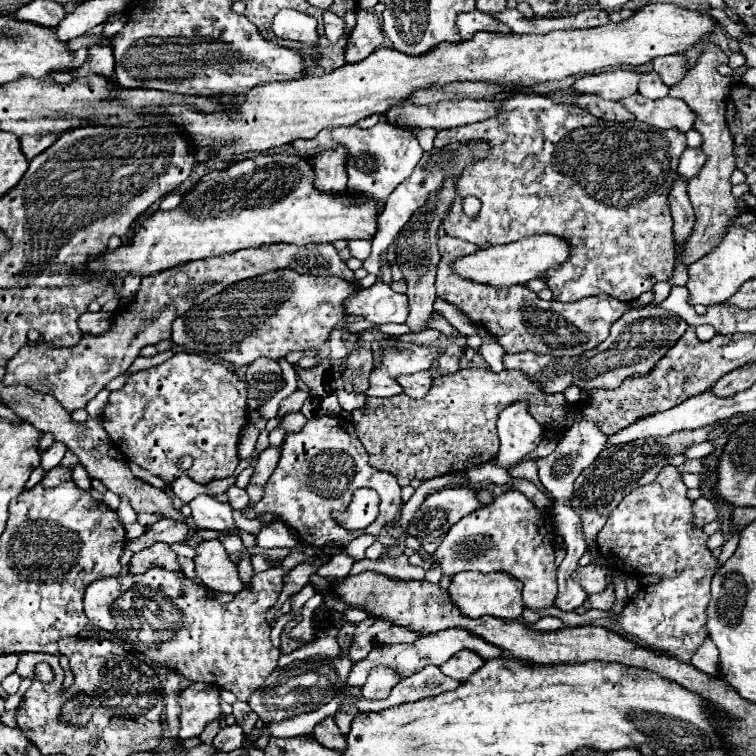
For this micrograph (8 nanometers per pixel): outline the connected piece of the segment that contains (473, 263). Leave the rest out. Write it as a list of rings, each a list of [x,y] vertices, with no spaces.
[[[539,234],[539,236],[521,238],[513,244],[503,244],[503,246],[491,246],[491,248],[485,248],[485,250],[477,250],[471,256],[459,258],[453,264],[453,270],[457,274],[461,274],[463,278],[473,280],[473,282],[505,288],[505,286],[513,286],[513,284],[527,284],[529,280],[537,278],[539,274],[547,272],[549,268],[559,266],[561,262],[567,262],[569,252],[573,252],[573,248],[569,246],[569,242],[565,242],[565,238],[557,238],[553,234],[549,234],[549,236]]]

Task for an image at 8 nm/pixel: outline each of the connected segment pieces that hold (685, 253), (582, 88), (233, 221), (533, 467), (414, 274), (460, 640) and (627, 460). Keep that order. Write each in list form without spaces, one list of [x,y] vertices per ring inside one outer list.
[[[707,42],[703,46],[699,60],[689,68],[689,74],[681,82],[677,82],[677,86],[669,88],[669,96],[685,100],[687,106],[697,114],[697,122],[693,124],[693,128],[703,136],[701,150],[707,156],[703,170],[689,180],[689,200],[693,204],[697,218],[695,218],[693,232],[679,248],[681,260],[685,264],[693,264],[705,254],[709,254],[709,250],[717,248],[721,244],[721,238],[725,236],[729,222],[733,222],[733,218],[737,218],[741,210],[749,208],[747,202],[733,198],[731,182],[729,182],[729,176],[735,170],[735,158],[733,158],[733,138],[725,126],[725,100],[727,100],[733,78],[717,72],[717,66],[725,62],[727,62],[725,52],[717,44]]]
[[[611,70],[593,76],[581,76],[573,82],[573,94],[599,94],[607,100],[621,100],[633,92],[637,92],[639,76],[633,70]]]
[[[281,152],[281,154],[253,154],[251,158],[247,160],[241,160],[241,162],[235,162],[229,166],[229,170],[213,170],[209,174],[205,174],[197,186],[187,192],[183,196],[183,202],[175,208],[175,210],[157,210],[153,216],[149,216],[143,226],[137,230],[137,234],[133,236],[131,242],[123,244],[121,248],[117,248],[115,252],[105,252],[101,258],[89,262],[89,268],[95,272],[113,272],[117,276],[121,276],[119,272],[129,272],[129,274],[137,274],[137,276],[147,276],[147,274],[153,274],[153,272],[161,272],[165,268],[173,268],[173,266],[179,266],[179,262],[189,262],[189,260],[203,260],[203,258],[209,258],[209,256],[221,256],[221,254],[229,254],[229,252],[237,252],[237,250],[243,250],[243,248],[255,248],[255,246],[261,246],[261,244],[275,244],[275,242],[287,242],[287,244],[297,244],[297,246],[303,246],[303,244],[311,244],[311,242],[335,242],[335,240],[355,240],[355,238],[361,238],[361,240],[371,240],[373,234],[377,234],[377,200],[375,198],[365,198],[361,194],[329,194],[329,192],[321,192],[313,186],[313,176],[315,176],[315,168],[313,164],[303,158],[303,156],[295,156],[295,154],[287,154],[287,152]]]
[[[529,458],[529,460],[523,460],[523,462],[519,462],[511,472],[509,472],[511,476],[515,476],[515,478],[525,478],[525,480],[531,480],[547,498],[549,498],[549,494],[545,492],[545,488],[541,486],[541,480],[539,480],[539,476],[537,476],[537,458]]]
[[[447,178],[443,188],[429,196],[425,206],[421,206],[411,220],[403,226],[401,234],[397,236],[397,254],[395,260],[399,264],[399,270],[403,272],[403,280],[407,282],[407,296],[409,296],[409,318],[407,326],[411,332],[421,332],[427,328],[427,322],[433,314],[433,302],[437,298],[435,292],[435,270],[439,262],[439,250],[437,250],[437,230],[441,226],[441,220],[445,218],[449,204],[455,196],[455,178]]]
[[[441,630],[437,634],[427,634],[427,636],[421,636],[417,642],[413,644],[389,644],[389,646],[377,646],[375,650],[369,652],[367,658],[359,660],[351,672],[349,672],[349,678],[347,678],[347,688],[353,688],[353,686],[363,686],[369,672],[377,666],[389,666],[393,670],[397,670],[397,674],[401,674],[401,678],[409,676],[409,674],[415,674],[417,670],[421,670],[423,666],[429,666],[429,664],[435,664],[435,666],[441,666],[443,662],[447,662],[453,654],[457,654],[459,650],[473,650],[477,654],[481,654],[483,660],[493,660],[493,658],[501,658],[505,652],[503,650],[497,650],[497,646],[489,646],[489,642],[485,642],[483,638],[477,638],[475,634],[469,634],[469,630]]]
[[[715,422],[713,426],[703,426],[701,430],[681,430],[677,434],[669,434],[663,438],[641,438],[633,440],[621,446],[605,448],[597,460],[589,466],[589,470],[583,470],[581,476],[575,480],[575,494],[573,494],[573,506],[581,514],[583,532],[587,536],[587,542],[595,540],[595,534],[603,528],[613,508],[627,496],[631,490],[651,484],[663,466],[669,464],[669,460],[675,454],[683,454],[689,446],[705,442],[709,438],[709,432],[719,428],[723,422]]]

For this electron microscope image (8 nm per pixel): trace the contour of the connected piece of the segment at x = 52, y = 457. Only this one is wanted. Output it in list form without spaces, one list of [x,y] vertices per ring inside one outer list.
[[[55,442],[51,448],[43,450],[41,452],[41,468],[45,472],[49,472],[51,468],[55,468],[61,462],[61,458],[63,458],[65,452],[67,452],[67,448],[63,444],[59,444],[59,442]]]

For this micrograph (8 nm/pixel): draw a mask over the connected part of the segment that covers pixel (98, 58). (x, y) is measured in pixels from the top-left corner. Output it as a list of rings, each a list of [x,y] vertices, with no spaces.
[[[91,46],[85,64],[73,70],[73,76],[89,76],[89,74],[99,74],[105,78],[111,78],[115,74],[115,58],[111,46]]]

